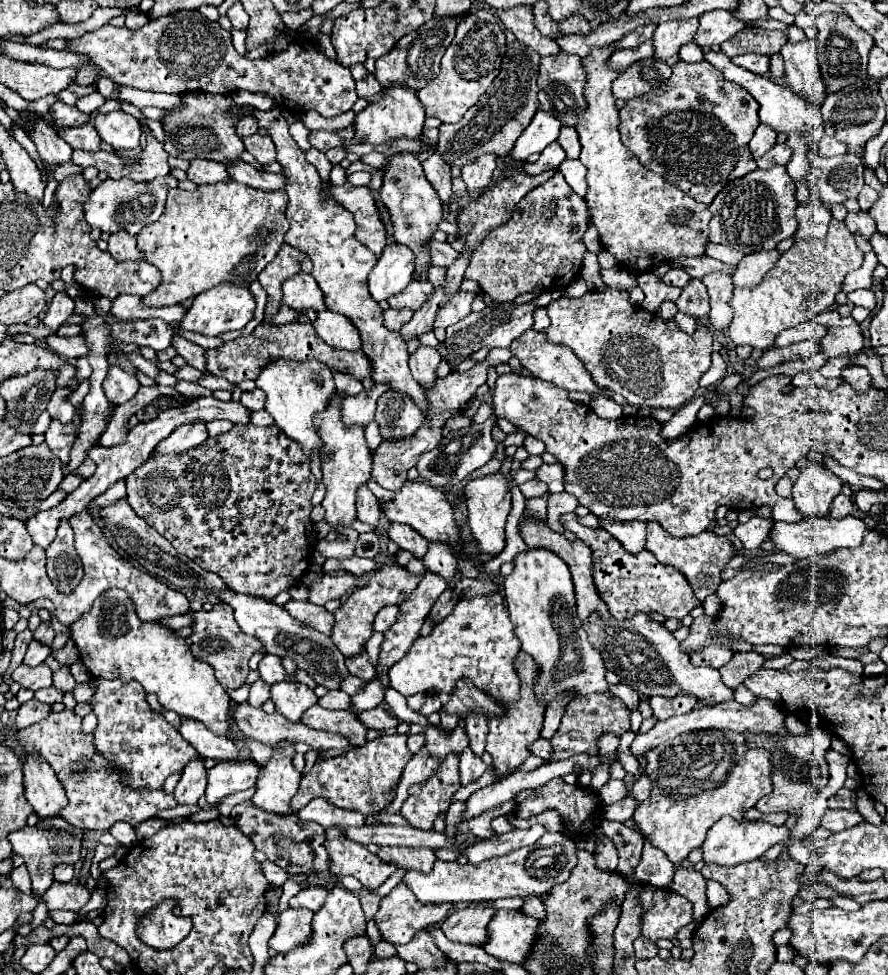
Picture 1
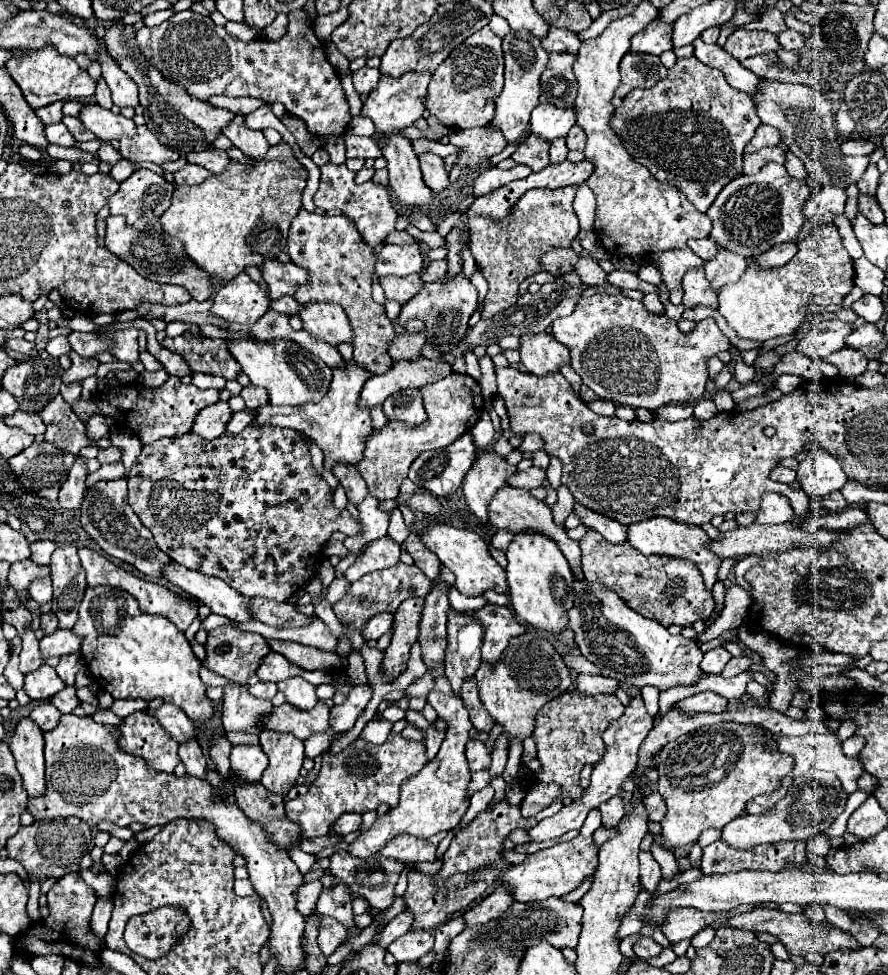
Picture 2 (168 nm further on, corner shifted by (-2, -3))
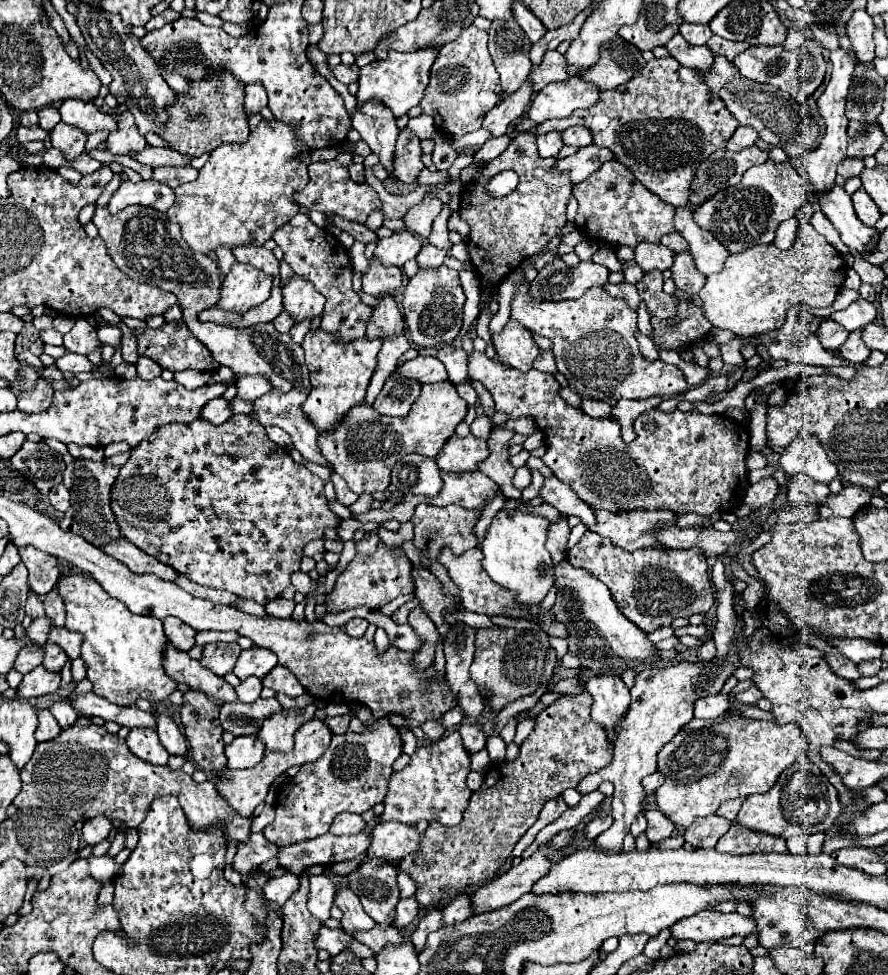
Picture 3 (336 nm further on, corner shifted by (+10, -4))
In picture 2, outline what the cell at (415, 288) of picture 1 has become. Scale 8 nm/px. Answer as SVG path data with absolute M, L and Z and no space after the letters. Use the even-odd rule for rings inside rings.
M416 273L408 275L408 277L388 275L388 277L380 279L380 285L384 289L386 299L394 299L400 305L404 305L404 303L408 303L412 299L412 295L416 295L416 291L420 291L420 287L424 285L424 281Z

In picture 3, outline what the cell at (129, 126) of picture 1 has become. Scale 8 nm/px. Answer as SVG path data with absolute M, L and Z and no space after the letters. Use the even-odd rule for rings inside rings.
M64 100L58 108L62 120L70 126L80 128L86 134L94 134L98 130L116 130L116 120L104 112L100 112L92 102L82 100Z

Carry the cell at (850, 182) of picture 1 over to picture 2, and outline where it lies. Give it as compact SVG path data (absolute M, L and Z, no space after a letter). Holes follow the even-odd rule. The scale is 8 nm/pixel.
M760 79L758 93L752 93L752 101L760 121L774 125L780 131L782 141L796 157L804 155L806 169L818 179L820 185L840 183L840 187L848 187L850 183L856 183L860 175L864 175L864 167L868 167L870 159L832 155L832 149L840 149L840 143L836 141L832 101L826 99L822 91L812 91L804 85Z

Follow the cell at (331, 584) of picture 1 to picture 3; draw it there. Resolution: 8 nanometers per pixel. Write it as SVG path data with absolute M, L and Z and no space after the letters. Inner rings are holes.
M242 598L242 600L238 600L238 602L234 604L234 607L254 616L263 617L267 615L264 606L254 602L253 600Z

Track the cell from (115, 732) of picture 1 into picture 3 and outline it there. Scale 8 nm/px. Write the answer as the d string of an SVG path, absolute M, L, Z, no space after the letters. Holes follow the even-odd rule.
M132 728L126 736L126 746L132 754L142 758L144 762L166 766L170 754L164 746L160 746L160 740L152 728Z

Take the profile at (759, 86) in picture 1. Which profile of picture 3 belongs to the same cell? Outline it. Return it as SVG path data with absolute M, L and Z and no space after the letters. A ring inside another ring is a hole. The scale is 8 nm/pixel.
M676 34L668 44L668 52L686 68L704 70L714 64L714 54L708 46L692 46L680 34Z

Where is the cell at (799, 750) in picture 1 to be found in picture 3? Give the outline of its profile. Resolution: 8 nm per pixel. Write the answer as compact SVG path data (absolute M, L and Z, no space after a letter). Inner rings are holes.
M734 798L734 800L726 800L718 810L716 810L716 814L718 816L724 816L724 818L728 818L728 820L736 820L736 814L738 814L738 810L740 810L740 806L742 806L742 802L744 802L744 798Z

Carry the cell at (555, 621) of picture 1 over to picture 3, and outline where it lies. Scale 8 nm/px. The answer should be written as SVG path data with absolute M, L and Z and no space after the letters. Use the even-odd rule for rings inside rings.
M500 510L482 542L484 560L482 566L488 576L500 584L502 588L516 592L516 602L522 606L538 606L544 596L554 586L554 566L550 560L550 552L544 548L546 542L546 528L548 520L542 516L522 514L518 510L504 512Z

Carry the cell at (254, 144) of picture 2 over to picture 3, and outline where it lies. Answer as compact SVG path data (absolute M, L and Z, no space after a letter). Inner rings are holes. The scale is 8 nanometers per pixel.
M214 72L206 80L192 82L186 96L178 94L178 102L168 108L170 120L166 130L160 134L170 148L188 156L200 156L216 150L220 144L242 144L250 136L248 120L244 114L244 86L230 76L230 72ZM200 114L200 118L192 118Z

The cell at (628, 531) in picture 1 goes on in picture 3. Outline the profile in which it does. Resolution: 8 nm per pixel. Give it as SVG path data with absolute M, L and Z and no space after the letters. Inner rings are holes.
M554 476L548 478L548 480L544 480L542 498L548 504L552 504L558 512L562 512L564 516L578 516L588 528L596 524L596 516L594 516L592 508L588 508L584 502L580 502L578 496L570 490L570 486L562 484Z

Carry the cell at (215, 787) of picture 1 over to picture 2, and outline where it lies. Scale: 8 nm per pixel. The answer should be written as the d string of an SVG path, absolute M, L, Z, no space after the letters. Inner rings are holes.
M236 745L230 755L234 773L242 781L258 781L268 767L268 757L260 745Z

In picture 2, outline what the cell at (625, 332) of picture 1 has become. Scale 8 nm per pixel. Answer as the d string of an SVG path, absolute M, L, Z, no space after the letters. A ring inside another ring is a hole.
M596 293L592 297L582 297L572 315L554 319L550 327L554 339L570 349L570 365L582 377L584 385L588 385L600 399L612 401L616 405L628 405L632 409L644 407L656 411L658 407L670 403L696 403L704 395L704 385L708 381L706 359L730 349L728 337L718 329L714 319L698 321L696 329L684 335L670 317L652 315L640 301L632 301L622 293Z

